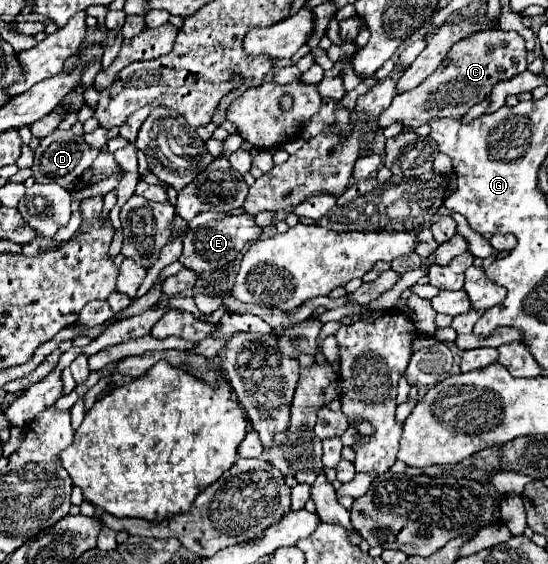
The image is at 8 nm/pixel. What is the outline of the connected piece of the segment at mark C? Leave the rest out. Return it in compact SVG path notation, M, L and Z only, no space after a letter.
M515 31L479 33L471 41L459 41L455 53L451 51L447 61L415 89L399 93L393 103L377 117L377 127L385 129L391 123L403 123L407 129L415 129L431 119L451 117L461 119L473 105L485 101L499 81L507 81L527 69L525 41Z

